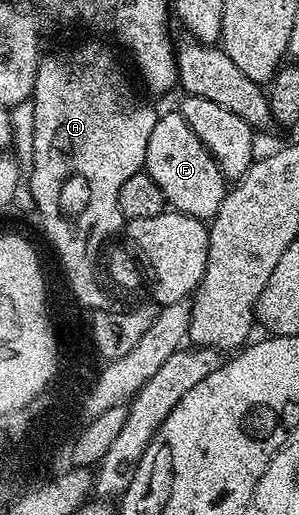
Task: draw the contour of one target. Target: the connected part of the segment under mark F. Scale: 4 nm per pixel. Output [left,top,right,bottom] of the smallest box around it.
[144,110,227,221]

